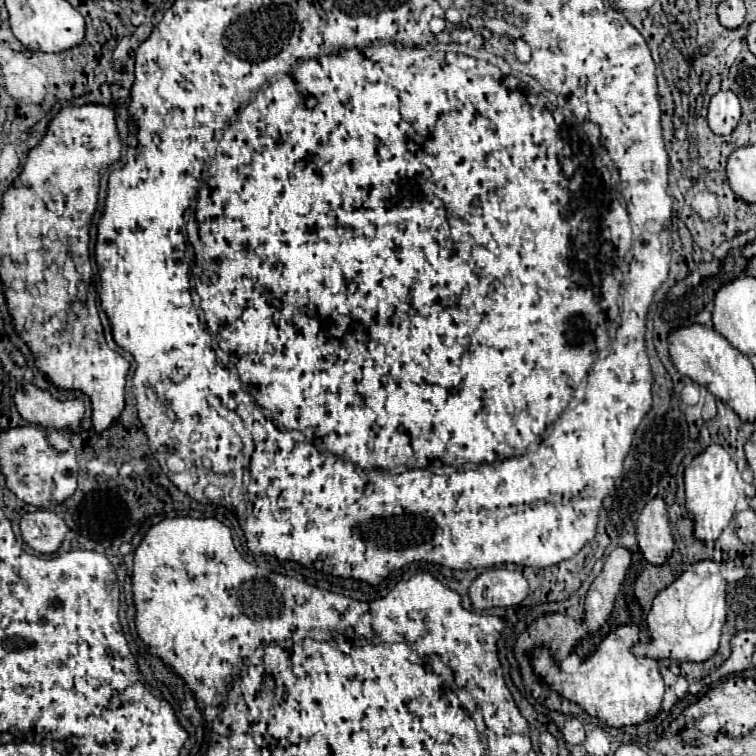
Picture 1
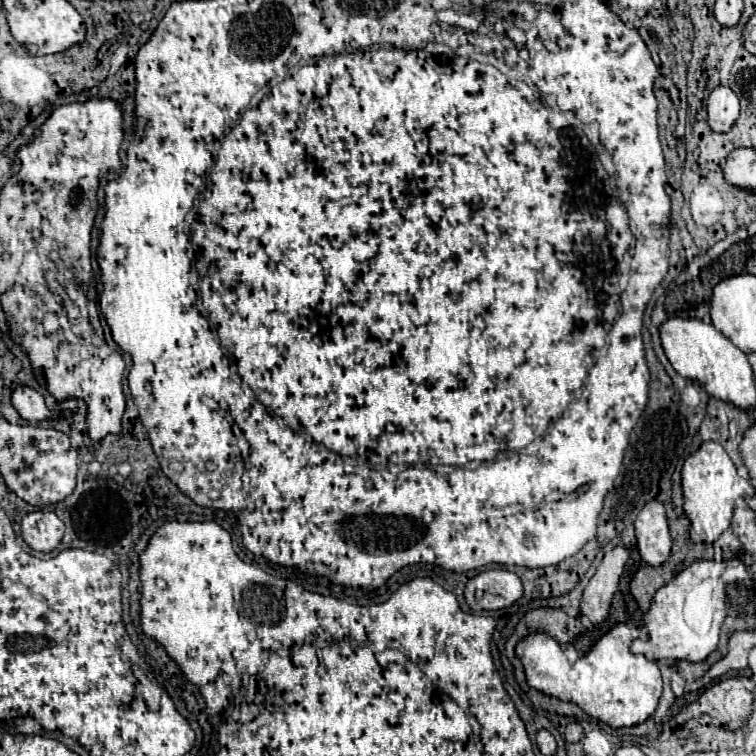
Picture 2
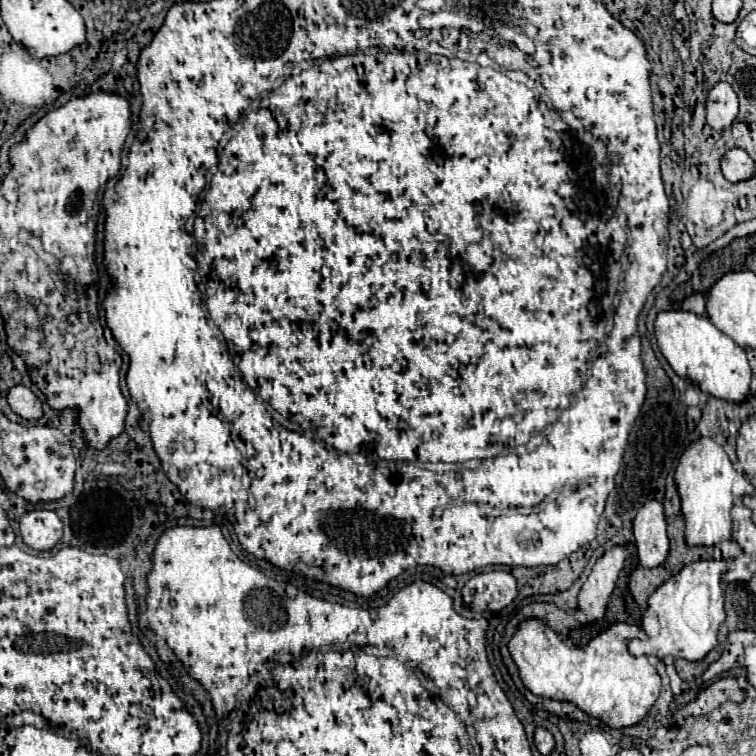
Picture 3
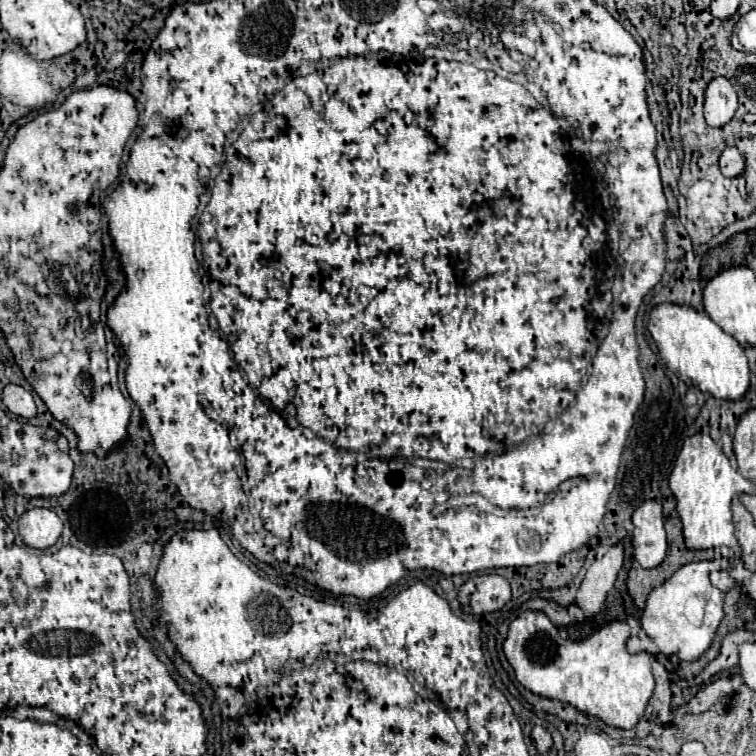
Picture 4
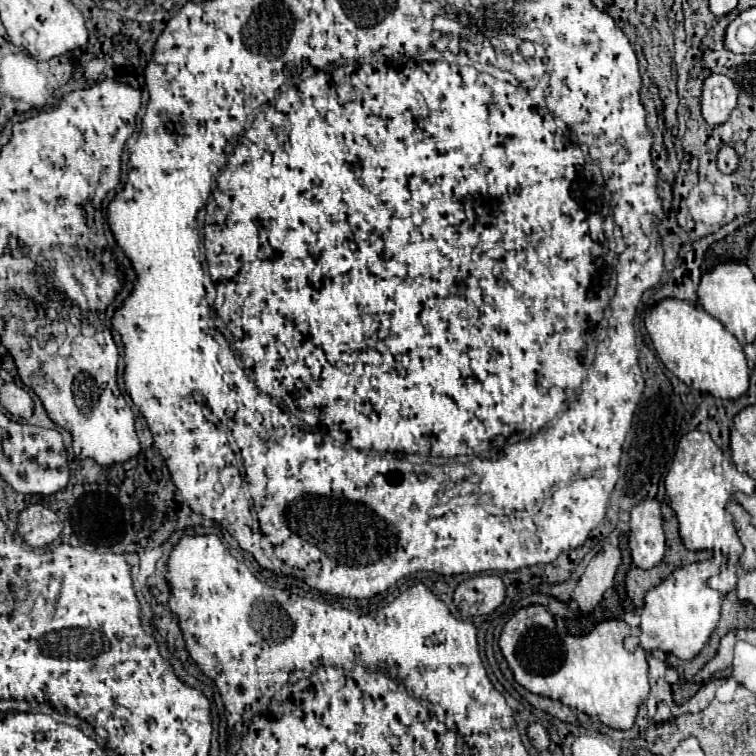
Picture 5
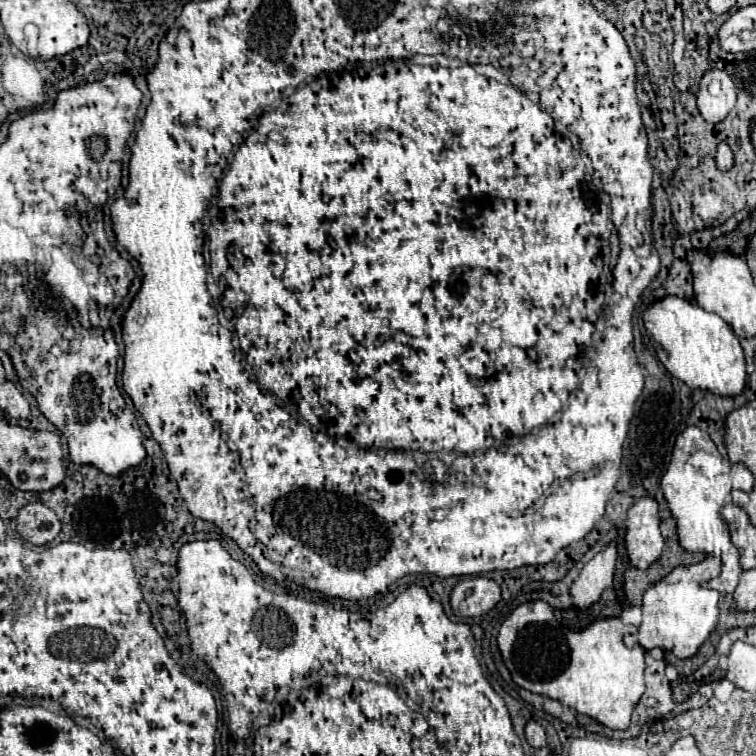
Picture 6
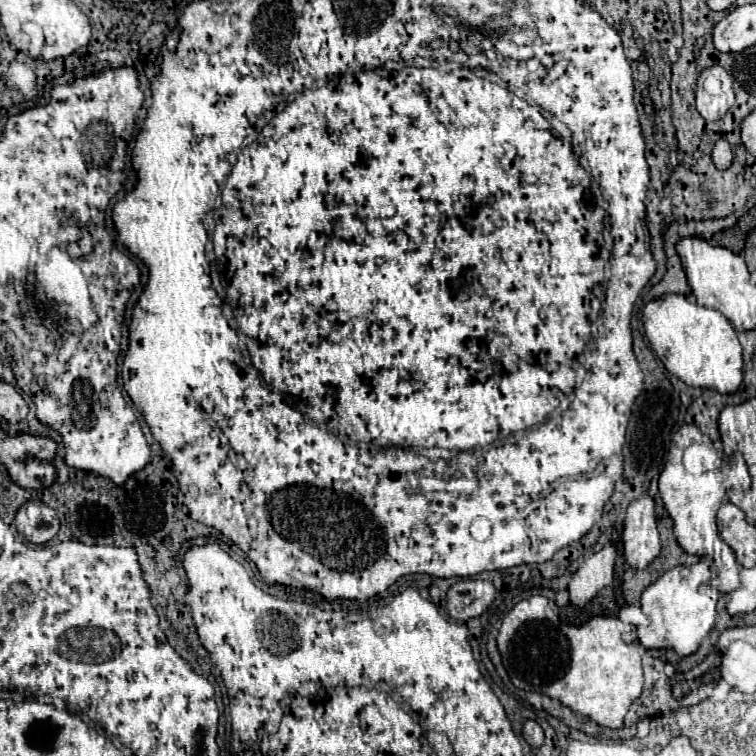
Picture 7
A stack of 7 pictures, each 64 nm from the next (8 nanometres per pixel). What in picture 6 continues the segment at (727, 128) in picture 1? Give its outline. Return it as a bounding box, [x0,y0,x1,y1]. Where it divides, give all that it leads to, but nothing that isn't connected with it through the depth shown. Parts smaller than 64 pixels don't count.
[698,70,736,122]

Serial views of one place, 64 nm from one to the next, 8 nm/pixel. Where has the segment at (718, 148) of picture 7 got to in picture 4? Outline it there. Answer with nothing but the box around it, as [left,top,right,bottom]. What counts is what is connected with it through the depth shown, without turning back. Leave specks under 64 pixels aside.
[720,148,746,178]

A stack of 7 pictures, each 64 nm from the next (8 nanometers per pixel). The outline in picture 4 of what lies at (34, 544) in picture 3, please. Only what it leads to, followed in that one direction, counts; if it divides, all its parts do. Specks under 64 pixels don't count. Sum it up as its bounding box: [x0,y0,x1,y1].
[18,508,62,548]

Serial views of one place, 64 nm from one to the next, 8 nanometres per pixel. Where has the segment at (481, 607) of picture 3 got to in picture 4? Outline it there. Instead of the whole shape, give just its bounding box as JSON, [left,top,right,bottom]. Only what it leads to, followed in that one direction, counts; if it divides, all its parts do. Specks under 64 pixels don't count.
[458,574,512,614]

